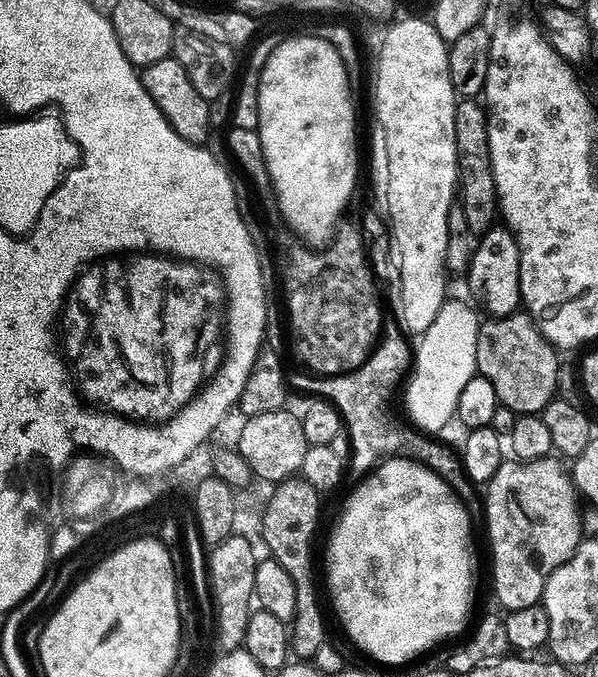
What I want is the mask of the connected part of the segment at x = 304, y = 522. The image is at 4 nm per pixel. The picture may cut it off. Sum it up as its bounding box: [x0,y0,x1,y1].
[260,478,326,658]

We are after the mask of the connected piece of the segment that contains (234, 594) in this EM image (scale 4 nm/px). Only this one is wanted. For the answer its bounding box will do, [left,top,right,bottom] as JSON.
[207,534,258,650]

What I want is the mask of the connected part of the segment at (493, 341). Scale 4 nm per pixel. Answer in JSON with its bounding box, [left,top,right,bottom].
[476,310,560,416]

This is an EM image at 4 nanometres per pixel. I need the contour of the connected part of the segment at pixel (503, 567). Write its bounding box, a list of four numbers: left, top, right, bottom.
[482,458,582,612]

